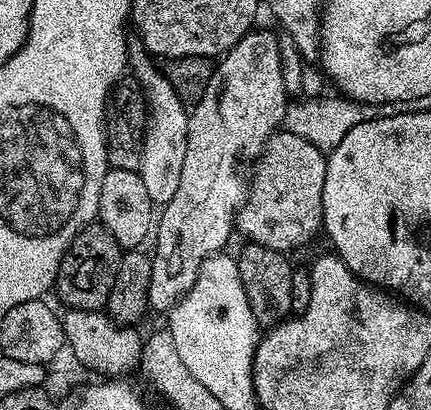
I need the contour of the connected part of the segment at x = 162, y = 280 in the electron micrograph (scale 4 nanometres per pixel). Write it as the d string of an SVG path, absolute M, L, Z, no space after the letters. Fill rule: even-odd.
M253 28L244 35L242 40L238 40L238 44L234 44L234 48L230 48L227 54L223 55L215 63L212 75L210 76L210 84L206 84L206 92L202 92L200 99L191 107L188 116L188 131L186 132L186 157L182 163L182 177L178 183L178 189L174 192L174 197L169 202L163 203L161 212L158 214L158 221L154 226L154 242L156 238L156 251L151 251L152 259L152 279L150 280L150 292L148 293L148 305L153 311L161 310L167 312L179 302L180 297L187 292L194 284L194 280L198 276L198 272L202 268L205 260L212 257L213 254L221 253L225 249L224 246L228 242L228 237L234 234L236 224L236 214L240 211L240 206L246 197L246 174L240 171L240 165L243 162L251 163L260 157L260 153L264 151L264 145L268 143L268 137L281 129L282 123L285 121L285 111L290 106L290 95L284 89L284 77L282 76L282 60L280 59L280 38L272 35L271 29Z

